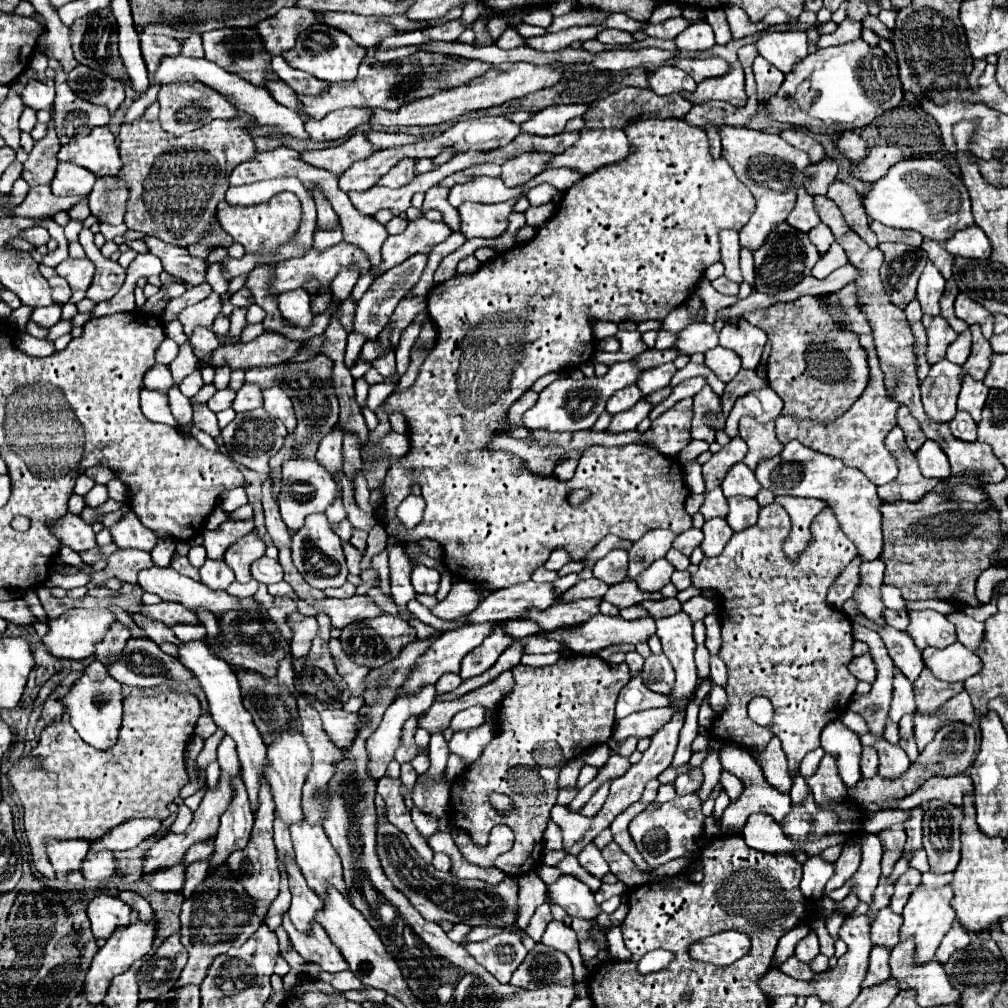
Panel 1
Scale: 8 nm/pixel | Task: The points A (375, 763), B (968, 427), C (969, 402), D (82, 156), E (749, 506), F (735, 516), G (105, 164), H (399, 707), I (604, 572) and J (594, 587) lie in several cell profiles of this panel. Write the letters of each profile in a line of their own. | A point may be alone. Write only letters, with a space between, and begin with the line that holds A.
A H
B
C
D G
E F
I
J

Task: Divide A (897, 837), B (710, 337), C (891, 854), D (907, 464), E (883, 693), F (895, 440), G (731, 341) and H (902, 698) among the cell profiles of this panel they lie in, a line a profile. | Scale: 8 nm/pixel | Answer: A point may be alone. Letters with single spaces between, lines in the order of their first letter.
A C
B
D F
E
G
H

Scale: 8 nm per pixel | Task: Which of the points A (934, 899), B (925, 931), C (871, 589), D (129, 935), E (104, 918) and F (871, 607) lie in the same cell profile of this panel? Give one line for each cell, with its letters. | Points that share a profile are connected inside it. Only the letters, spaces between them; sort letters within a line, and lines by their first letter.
A B
C F
D
E

